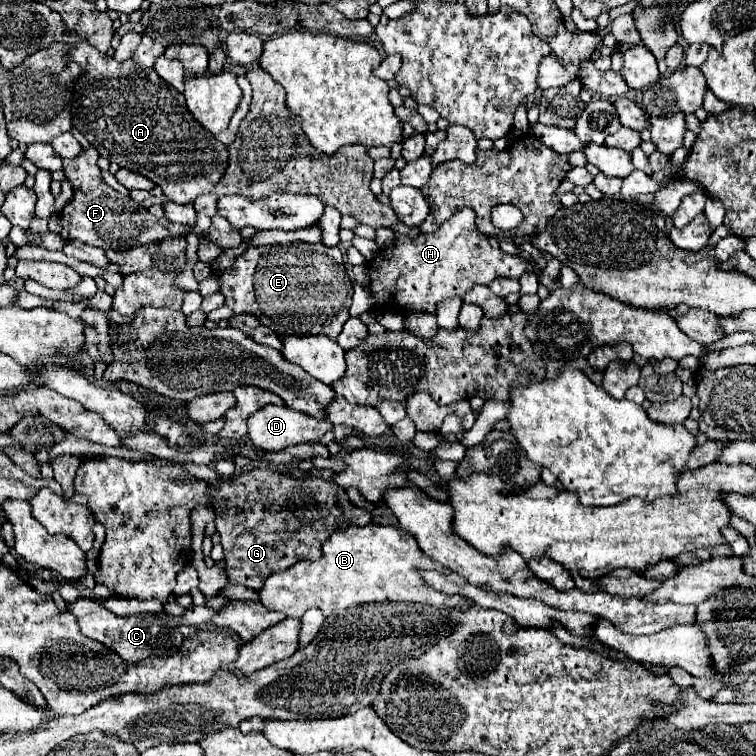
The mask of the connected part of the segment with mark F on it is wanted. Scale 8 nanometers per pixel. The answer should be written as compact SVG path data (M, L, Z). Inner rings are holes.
M96 148L82 150L76 158L64 160L64 174L74 186L72 202L62 208L62 238L64 240L76 238L80 242L98 246L102 250L128 250L138 244L160 242L166 238L186 236L188 232L192 232L192 228L186 228L182 224L172 224L166 218L156 220L138 202L106 186L100 178L100 168L96 162L98 162Z

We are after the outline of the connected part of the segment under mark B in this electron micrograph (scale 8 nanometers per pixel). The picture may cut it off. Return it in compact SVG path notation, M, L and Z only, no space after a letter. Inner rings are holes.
M374 522L366 526L348 526L346 530L334 532L334 536L324 542L322 552L322 558L316 562L300 560L288 570L270 574L260 590L260 602L290 618L300 618L310 608L320 608L324 616L332 616L350 606L384 600L420 602L434 608L458 608L466 602L462 596L448 596L424 582L420 570L436 570L440 574L450 574L452 570L426 558L414 536L400 528Z

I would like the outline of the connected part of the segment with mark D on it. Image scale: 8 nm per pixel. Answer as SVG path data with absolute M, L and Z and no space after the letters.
M264 406L258 412L254 412L248 418L248 436L258 450L268 450L268 452L278 452L284 450L292 444L304 444L304 442L318 442L328 430L334 426L326 420L314 420L312 416L306 416L298 410L292 410L288 406Z

